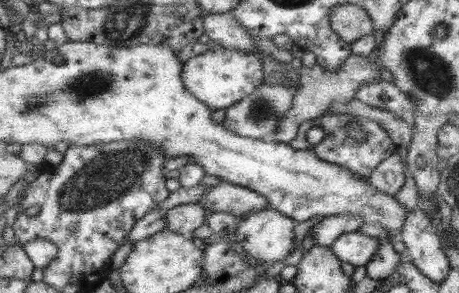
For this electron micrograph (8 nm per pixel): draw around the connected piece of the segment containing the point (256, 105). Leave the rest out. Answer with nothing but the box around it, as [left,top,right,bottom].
[222,79,296,141]

